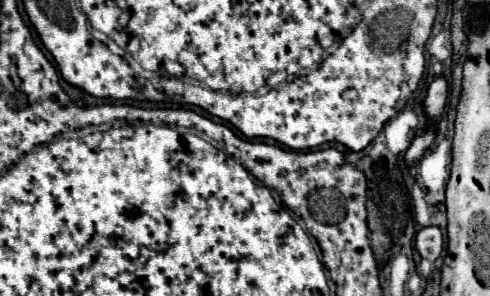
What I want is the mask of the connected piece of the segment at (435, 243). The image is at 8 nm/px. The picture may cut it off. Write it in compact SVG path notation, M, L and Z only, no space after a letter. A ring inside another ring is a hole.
M423 227L415 237L415 247L421 257L435 261L443 249L443 239L441 239L439 227Z

